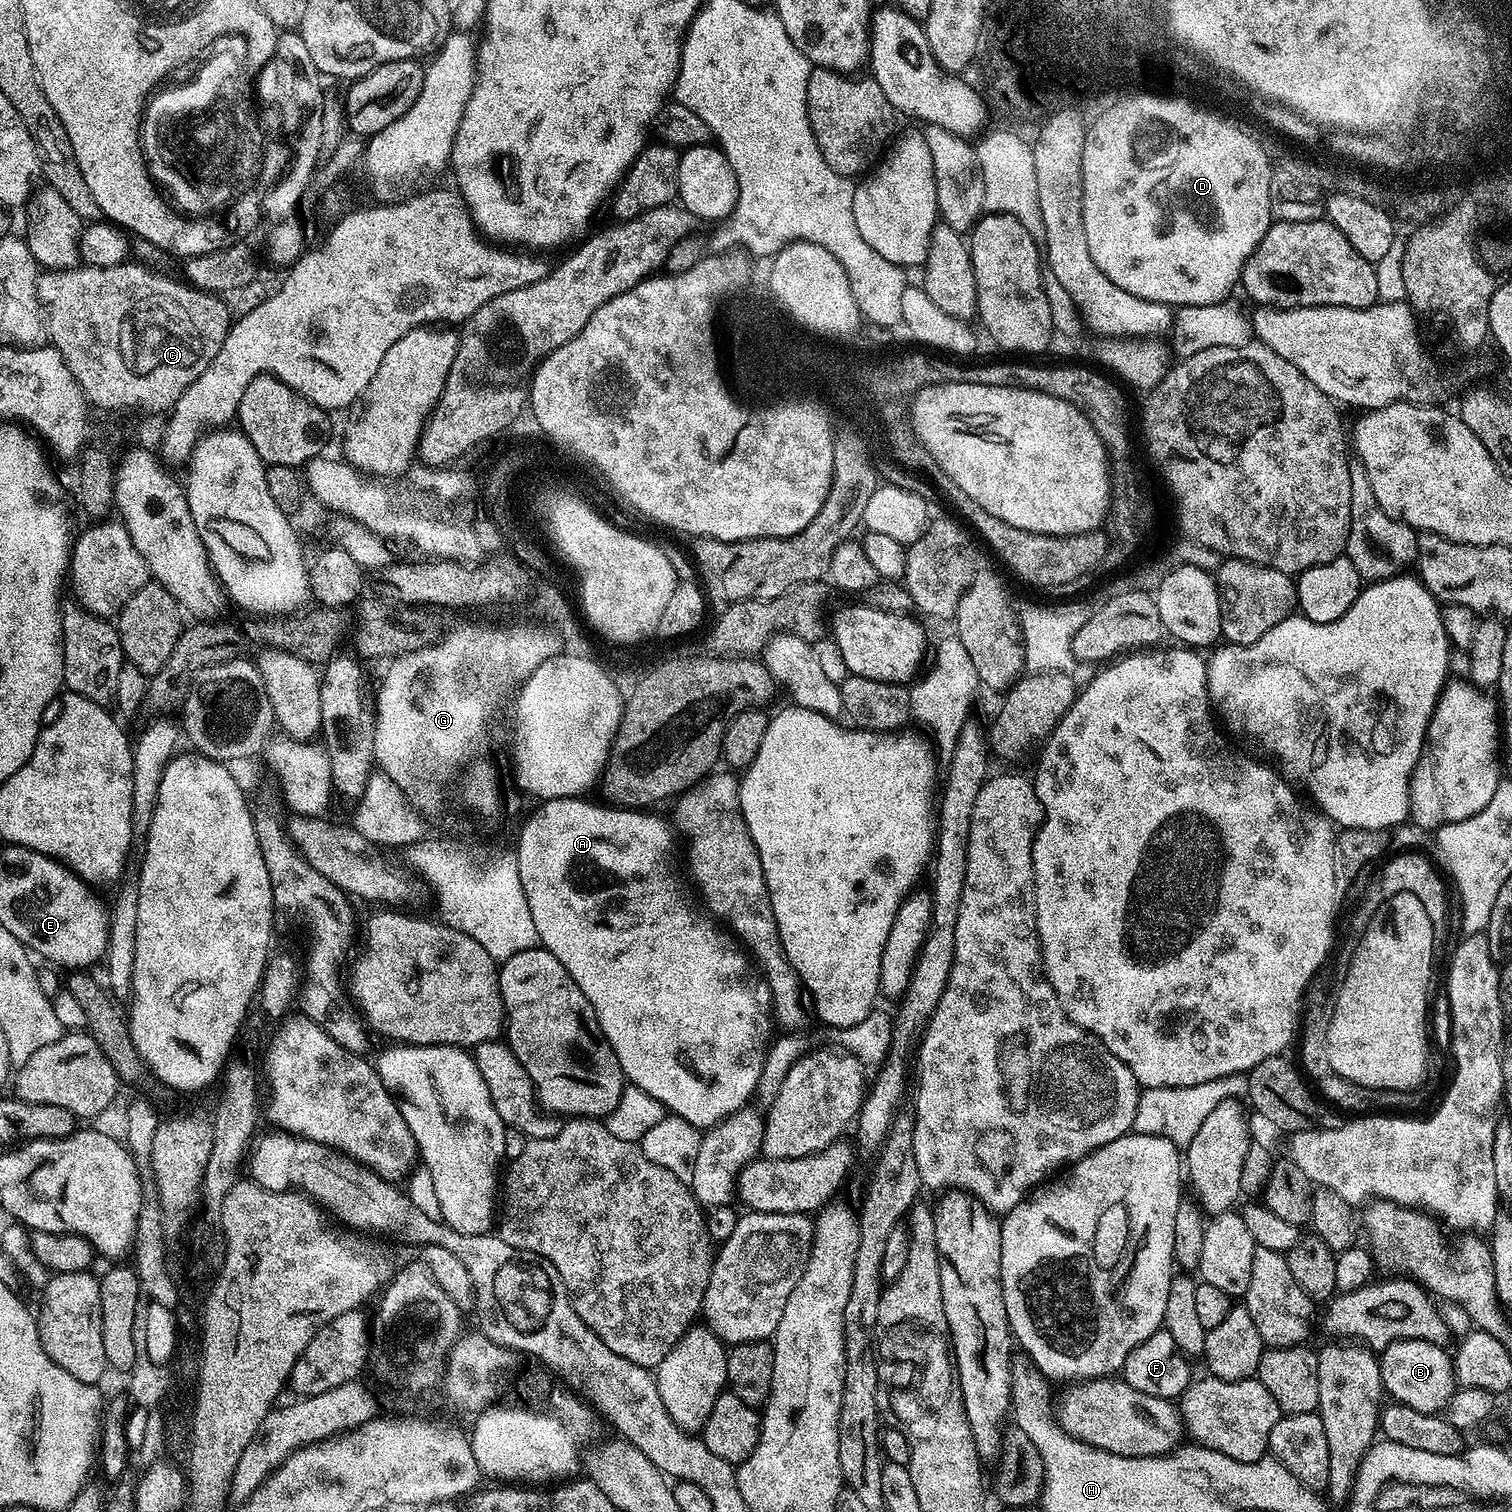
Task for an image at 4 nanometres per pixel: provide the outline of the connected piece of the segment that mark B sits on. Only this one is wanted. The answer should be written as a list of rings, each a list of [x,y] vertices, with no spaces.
[[[1395,1340],[1390,1342],[1379,1353],[1379,1365],[1383,1391],[1397,1404],[1410,1406],[1416,1412],[1427,1412],[1429,1414],[1440,1414],[1445,1411],[1450,1398],[1457,1390],[1456,1369],[1451,1355],[1444,1353],[1445,1349],[1438,1344],[1431,1344],[1425,1340]]]

